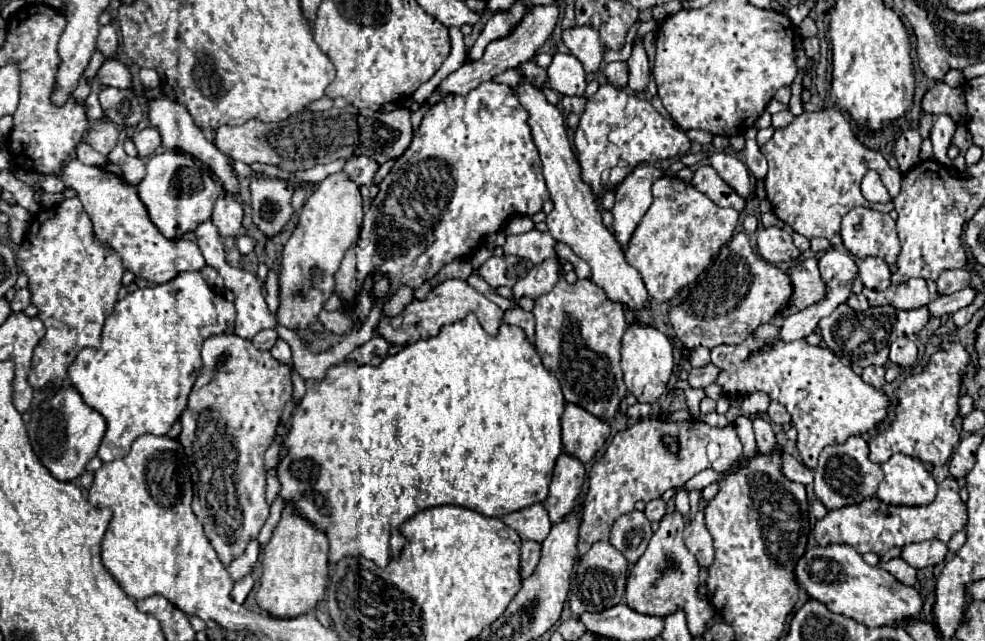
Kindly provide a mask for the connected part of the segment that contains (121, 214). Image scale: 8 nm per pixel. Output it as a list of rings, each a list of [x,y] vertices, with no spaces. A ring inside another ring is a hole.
[[[70,160],[62,168],[62,180],[68,188],[76,190],[86,214],[94,224],[96,238],[110,244],[120,254],[124,268],[130,270],[136,278],[164,284],[184,270],[192,272],[206,266],[200,248],[194,242],[184,238],[168,240],[156,230],[156,226],[148,218],[146,206],[136,194],[136,188],[126,184],[116,174],[106,172],[98,166],[86,166],[80,160]]]

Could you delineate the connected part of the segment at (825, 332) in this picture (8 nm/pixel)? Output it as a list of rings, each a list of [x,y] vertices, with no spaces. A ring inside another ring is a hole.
[[[846,302],[840,304],[830,316],[822,318],[818,322],[822,342],[840,358],[850,360],[852,364],[858,364],[862,368],[866,366],[882,366],[888,360],[888,342],[900,338],[900,336],[910,336],[922,330],[922,326],[930,320],[928,308],[916,308],[916,310],[896,310],[892,306],[878,306],[878,308],[868,308],[864,312],[852,310]]]

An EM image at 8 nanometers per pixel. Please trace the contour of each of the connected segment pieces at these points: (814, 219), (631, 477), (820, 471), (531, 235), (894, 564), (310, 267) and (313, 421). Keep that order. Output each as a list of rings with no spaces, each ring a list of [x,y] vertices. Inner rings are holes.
[[[836,108],[804,112],[794,118],[788,128],[776,130],[774,136],[760,146],[760,152],[768,160],[768,174],[764,180],[774,214],[806,238],[822,236],[830,240],[840,232],[842,216],[856,206],[874,208],[878,212],[890,212],[894,208],[894,204],[872,204],[862,196],[860,182],[870,168],[880,174],[880,180],[892,198],[900,194],[902,172],[890,168],[880,152],[862,146],[850,128],[850,122]]]
[[[640,420],[638,424],[618,432],[602,458],[598,458],[588,474],[588,494],[584,500],[584,516],[580,526],[580,542],[578,542],[578,556],[582,558],[590,546],[598,540],[608,540],[610,528],[614,520],[622,514],[634,510],[638,500],[650,502],[660,498],[670,488],[680,488],[688,478],[694,474],[712,468],[718,474],[736,466],[736,458],[742,454],[742,442],[736,436],[734,426],[716,428],[700,420],[686,420],[686,422],[660,422],[660,420]],[[662,436],[678,436],[680,452],[672,454],[662,444]],[[718,448],[716,458],[710,458],[710,452]]]
[[[862,436],[848,438],[846,444],[826,446],[820,454],[820,462],[814,470],[814,494],[828,508],[838,510],[850,504],[860,504],[866,498],[872,498],[882,482],[884,474],[878,464],[868,458],[868,442]]]
[[[534,228],[524,234],[506,236],[506,244],[502,248],[504,248],[504,254],[514,254],[534,264],[540,264],[548,258],[558,258],[554,246],[556,246],[556,240],[552,238],[550,232],[540,232]]]
[[[892,558],[888,562],[882,562],[880,564],[884,570],[888,570],[890,574],[894,574],[900,582],[904,584],[916,584],[916,570],[912,566],[908,566],[902,558]]]
[[[346,172],[326,176],[302,206],[298,226],[282,252],[278,324],[298,330],[308,328],[318,320],[316,316],[322,310],[326,296],[334,294],[334,272],[340,268],[346,250],[358,240],[360,224],[362,196],[356,182],[350,180]]]
[[[468,314],[464,320],[444,326],[436,338],[408,344],[398,354],[384,358],[378,366],[358,366],[352,360],[344,360],[340,364],[330,366],[326,370],[324,380],[306,380],[306,394],[300,400],[300,406],[296,404],[292,412],[288,436],[284,440],[284,448],[288,452],[278,462],[276,468],[280,480],[278,496],[286,504],[292,504],[302,518],[306,518],[314,528],[318,528],[328,536],[332,564],[336,564],[346,556],[364,556],[384,568],[392,558],[398,558],[398,554],[406,544],[405,537],[398,534],[398,528],[414,514],[426,508],[440,504],[456,504],[476,510],[484,516],[502,518],[504,514],[510,514],[514,510],[522,510],[536,502],[544,502],[548,496],[548,486],[552,482],[554,462],[562,452],[562,440],[560,440],[562,412],[564,412],[564,396],[560,384],[556,382],[556,376],[542,366],[540,356],[536,354],[536,348],[526,340],[524,330],[510,324],[502,324],[500,332],[496,336],[490,336],[488,332],[484,332],[476,316]]]

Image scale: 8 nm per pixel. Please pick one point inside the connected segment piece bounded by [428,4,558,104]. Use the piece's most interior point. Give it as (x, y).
(519, 47)

